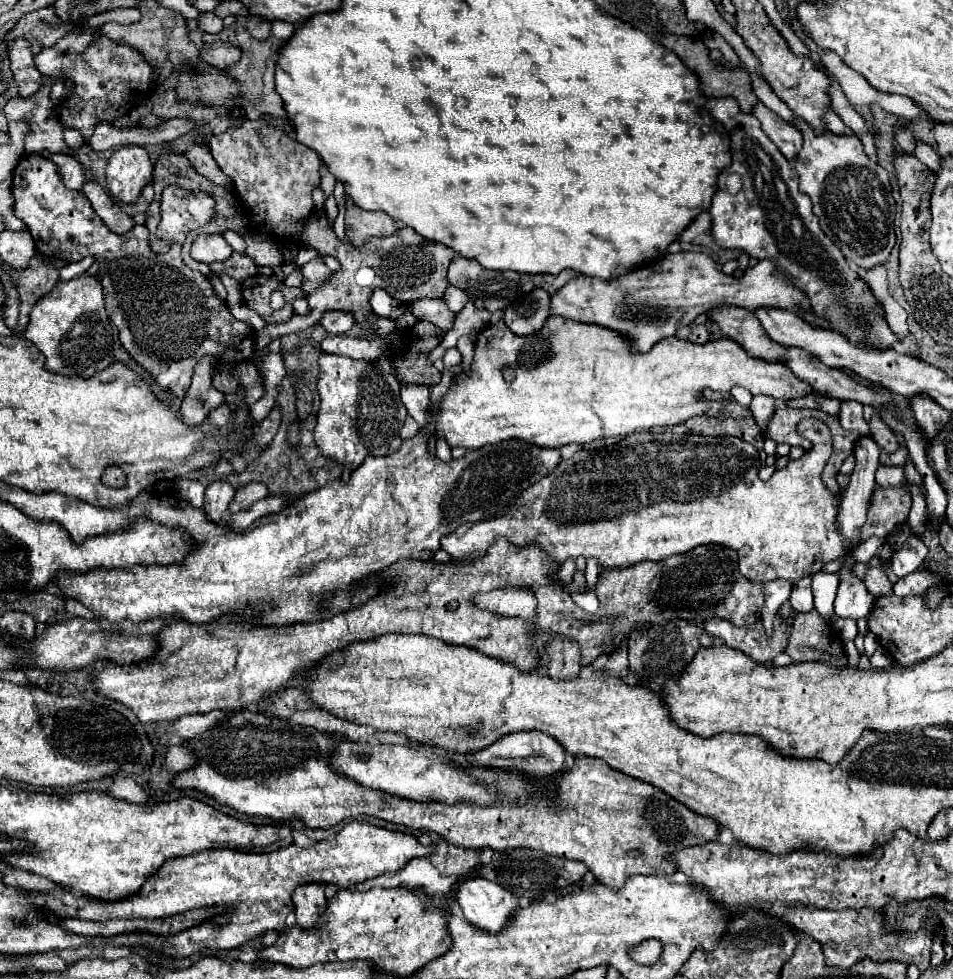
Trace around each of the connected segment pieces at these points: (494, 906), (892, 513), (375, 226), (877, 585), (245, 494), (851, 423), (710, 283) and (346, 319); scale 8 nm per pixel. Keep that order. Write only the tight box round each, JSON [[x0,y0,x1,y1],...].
[[457,879,519,933],[861,487,911,541],[345,201,397,245],[863,567,893,597],[229,483,269,513],[841,401,869,435],[551,253,809,353],[319,311,355,335]]

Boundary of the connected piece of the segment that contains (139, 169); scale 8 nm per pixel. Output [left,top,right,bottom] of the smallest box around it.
[107,145,153,203]

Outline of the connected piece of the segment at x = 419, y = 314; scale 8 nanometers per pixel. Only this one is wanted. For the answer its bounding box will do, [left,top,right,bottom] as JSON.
[409,299,455,331]

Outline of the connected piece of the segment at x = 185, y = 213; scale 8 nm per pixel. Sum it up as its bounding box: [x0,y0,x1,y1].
[13,155,255,395]

